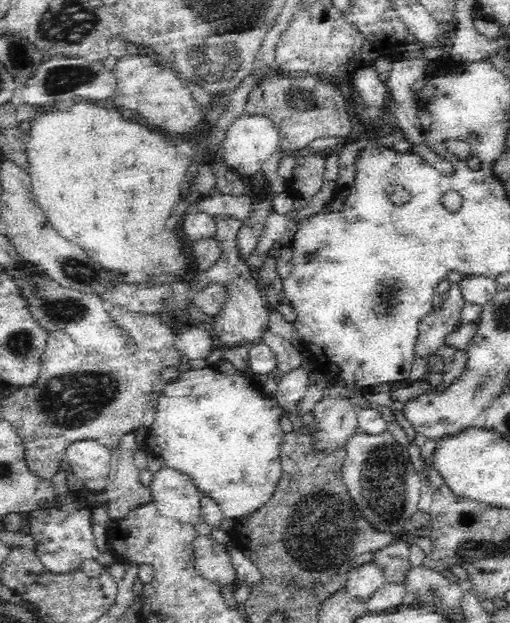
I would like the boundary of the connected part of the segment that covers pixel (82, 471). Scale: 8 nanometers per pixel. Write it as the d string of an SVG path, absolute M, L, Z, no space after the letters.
M97 440L76 441L66 449L64 460L69 463L69 471L86 484L94 494L105 490L110 472L112 449Z

